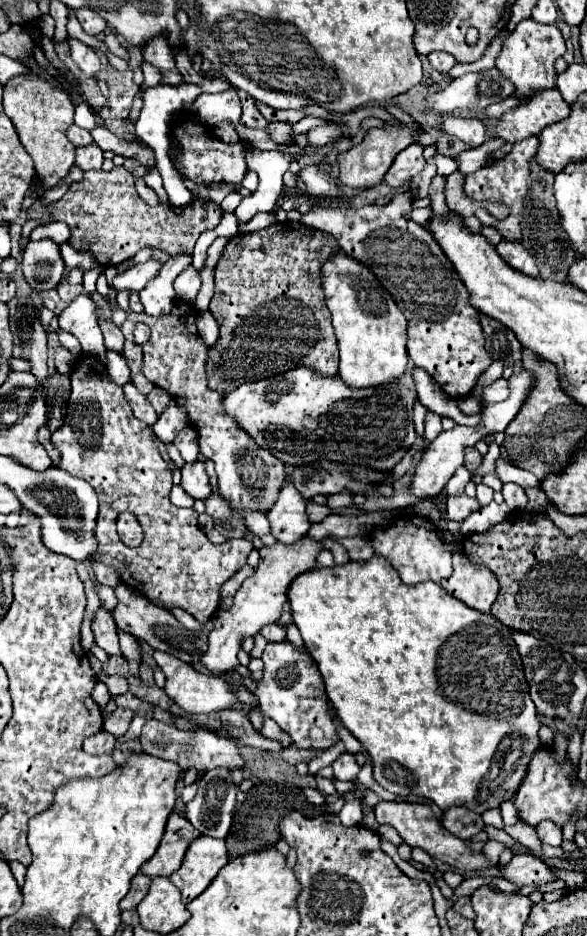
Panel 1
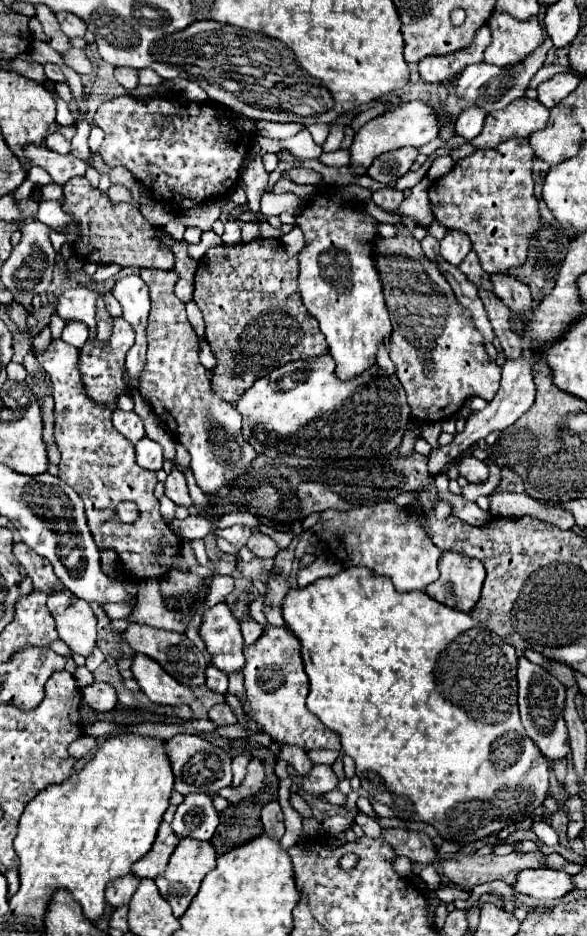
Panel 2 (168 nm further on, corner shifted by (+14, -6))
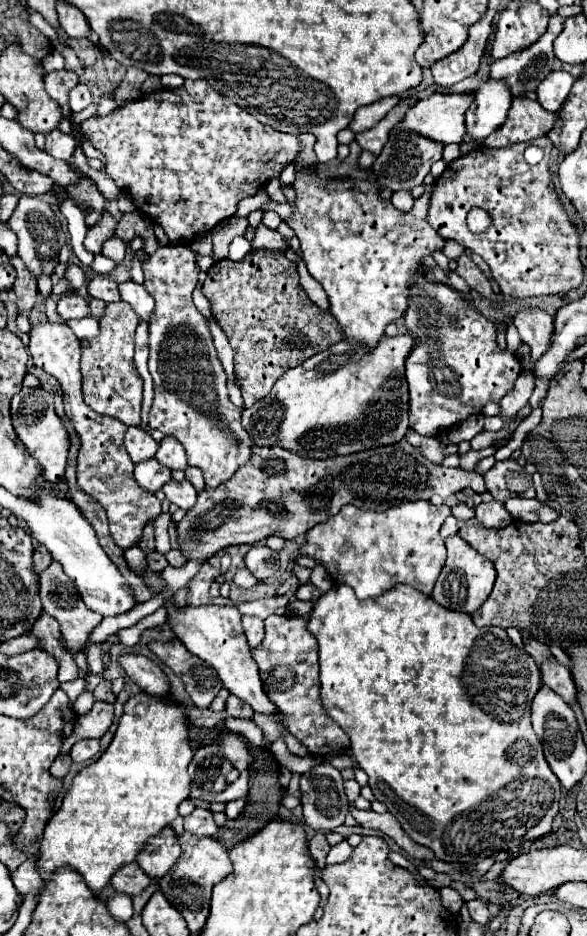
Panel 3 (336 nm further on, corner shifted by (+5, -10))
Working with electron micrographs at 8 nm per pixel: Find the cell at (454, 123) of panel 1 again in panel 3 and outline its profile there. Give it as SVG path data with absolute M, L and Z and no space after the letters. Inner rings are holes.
M487 79L477 91L471 109L467 111L467 135L473 141L481 141L503 125L507 111L511 107L511 91L505 81L493 83Z

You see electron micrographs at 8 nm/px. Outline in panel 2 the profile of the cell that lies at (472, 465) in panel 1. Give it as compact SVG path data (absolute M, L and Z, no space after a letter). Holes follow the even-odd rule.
M464 455L456 463L456 467L458 467L460 475L468 479L468 483L484 483L488 479L488 467L484 465L484 461L478 461L472 455Z

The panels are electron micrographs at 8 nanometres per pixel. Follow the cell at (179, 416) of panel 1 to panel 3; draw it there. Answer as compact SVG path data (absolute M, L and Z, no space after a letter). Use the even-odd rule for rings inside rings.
M155 459L141 461L135 465L135 481L149 493L157 493L167 481L171 481L171 471L159 465Z

